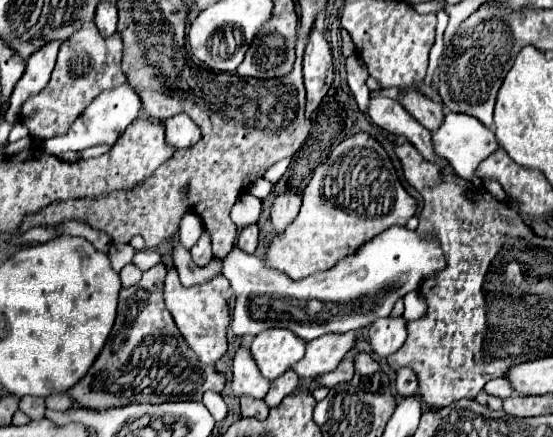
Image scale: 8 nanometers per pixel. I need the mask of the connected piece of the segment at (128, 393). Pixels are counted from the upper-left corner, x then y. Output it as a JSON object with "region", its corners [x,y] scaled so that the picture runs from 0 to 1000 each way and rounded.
{"region":[[[295,604],[259,622],[251,650],[215,668],[208,746],[172,819],[161,851],[121,892],[132,924],[165,938],[190,938],[230,924],[295,924],[295,920],[363,920],[374,892],[400,902],[407,856],[385,838],[356,838],[353,805],[324,764],[306,709],[295,696]]]}

